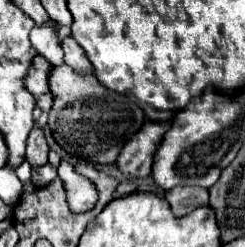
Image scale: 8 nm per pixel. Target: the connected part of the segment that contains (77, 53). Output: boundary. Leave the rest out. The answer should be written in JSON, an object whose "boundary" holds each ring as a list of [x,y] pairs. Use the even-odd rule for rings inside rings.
{"boundary":[[[66,37],[62,41],[62,49],[64,49],[64,63],[74,67],[74,71],[78,73],[92,73],[92,63],[88,61],[84,49],[72,39],[72,37]]]}

